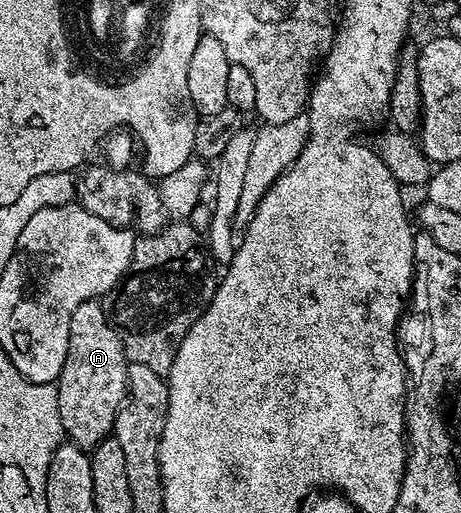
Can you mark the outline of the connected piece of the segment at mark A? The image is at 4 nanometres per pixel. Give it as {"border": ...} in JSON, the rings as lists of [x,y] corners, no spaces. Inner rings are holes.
{"border":[[[101,299],[80,302],[72,314],[68,354],[58,375],[58,409],[62,431],[83,450],[93,450],[115,431],[118,412],[127,401],[129,367],[126,346]]]}

